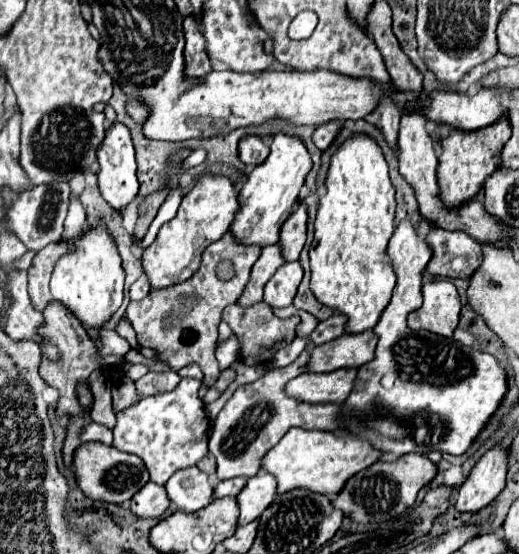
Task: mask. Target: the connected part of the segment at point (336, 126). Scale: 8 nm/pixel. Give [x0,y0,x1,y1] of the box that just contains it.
[313,121,341,151]

